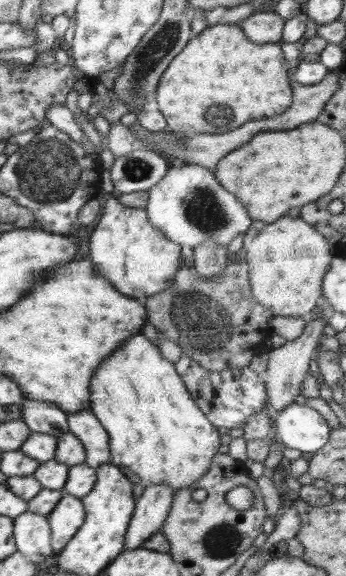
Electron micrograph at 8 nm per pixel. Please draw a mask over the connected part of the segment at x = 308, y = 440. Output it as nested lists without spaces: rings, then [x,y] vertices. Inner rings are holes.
[[[293,403],[276,416],[276,438],[284,443],[285,447],[298,449],[302,453],[315,453],[328,441],[330,425],[318,411],[304,405]]]

